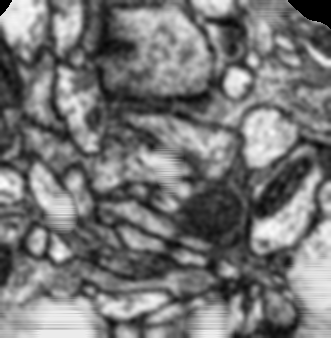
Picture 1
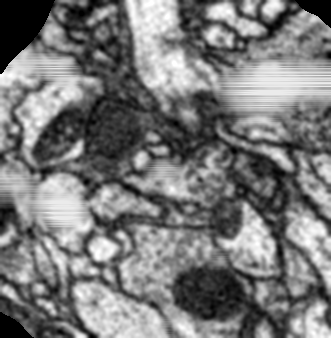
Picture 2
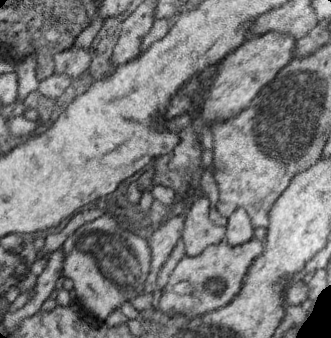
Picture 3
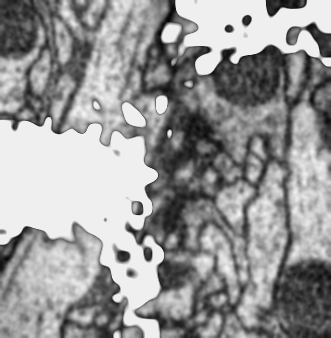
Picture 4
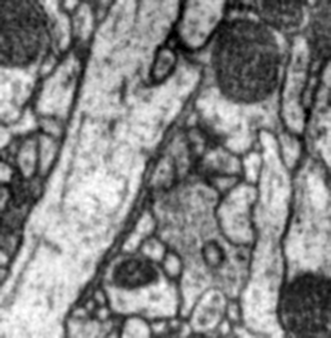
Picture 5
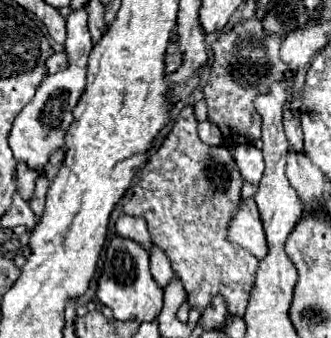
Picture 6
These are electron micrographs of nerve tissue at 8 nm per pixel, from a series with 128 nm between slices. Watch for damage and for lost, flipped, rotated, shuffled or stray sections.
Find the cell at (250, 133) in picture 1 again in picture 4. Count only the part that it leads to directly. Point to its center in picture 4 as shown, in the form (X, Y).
(267, 218)

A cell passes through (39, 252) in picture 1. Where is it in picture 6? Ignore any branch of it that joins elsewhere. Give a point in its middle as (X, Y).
(26, 179)

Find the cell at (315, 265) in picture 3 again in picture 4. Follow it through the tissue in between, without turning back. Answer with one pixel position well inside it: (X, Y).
(328, 94)

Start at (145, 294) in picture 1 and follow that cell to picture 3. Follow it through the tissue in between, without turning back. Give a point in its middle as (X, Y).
(21, 125)

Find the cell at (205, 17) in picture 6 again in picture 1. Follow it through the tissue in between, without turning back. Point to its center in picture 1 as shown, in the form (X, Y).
(77, 95)

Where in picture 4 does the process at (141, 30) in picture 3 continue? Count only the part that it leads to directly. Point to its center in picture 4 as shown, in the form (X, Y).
(64, 39)

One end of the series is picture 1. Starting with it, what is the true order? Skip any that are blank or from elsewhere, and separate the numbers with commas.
1, 2, 3, 4, 5, 6

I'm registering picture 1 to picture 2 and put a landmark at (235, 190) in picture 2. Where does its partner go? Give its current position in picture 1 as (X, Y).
(89, 143)

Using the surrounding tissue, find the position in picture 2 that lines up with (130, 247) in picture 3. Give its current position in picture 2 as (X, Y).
(84, 131)

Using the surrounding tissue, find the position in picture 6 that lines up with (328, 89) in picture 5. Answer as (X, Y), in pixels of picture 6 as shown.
(330, 86)

